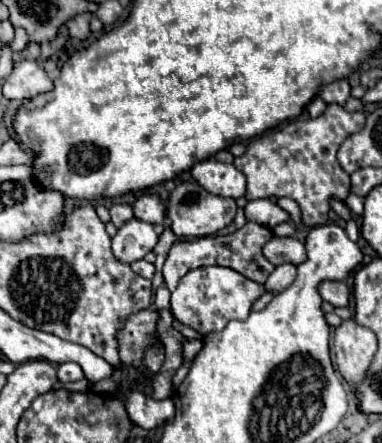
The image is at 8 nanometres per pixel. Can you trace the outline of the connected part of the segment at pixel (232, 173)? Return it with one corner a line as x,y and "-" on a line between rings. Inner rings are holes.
211,158
197,162
191,168
191,174
207,192
235,200
245,196
245,176
233,164
223,164

